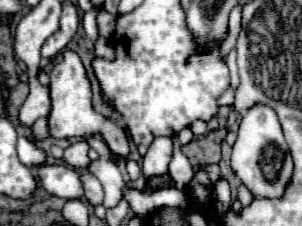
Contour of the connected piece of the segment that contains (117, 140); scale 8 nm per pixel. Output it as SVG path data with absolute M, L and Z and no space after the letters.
M65 48L63 60L53 66L49 76L51 76L51 84L49 84L51 112L49 112L47 120L49 120L51 136L53 138L91 138L91 136L99 134L113 154L127 160L127 156L129 156L129 134L119 120L107 118L105 114L99 114L95 110L91 80L87 78L87 70L85 70L81 58L77 56L77 52Z

